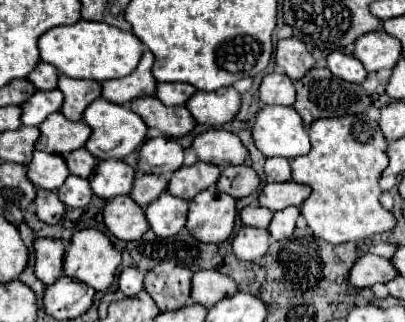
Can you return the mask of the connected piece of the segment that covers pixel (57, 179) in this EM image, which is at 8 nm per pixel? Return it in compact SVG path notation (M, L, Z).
M34 151L34 159L28 165L28 177L36 187L56 191L58 187L62 187L68 175L70 171L62 155Z

